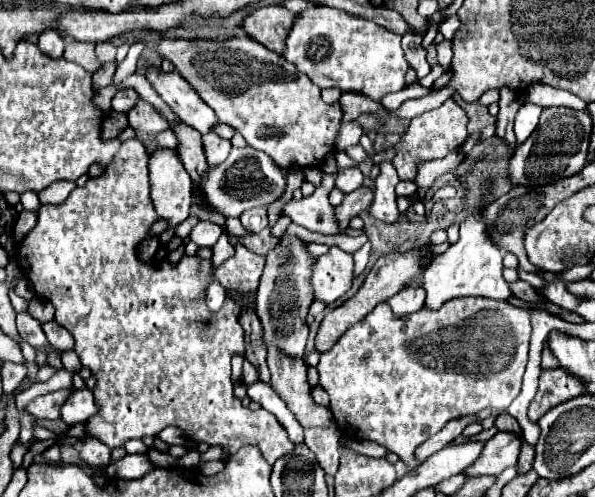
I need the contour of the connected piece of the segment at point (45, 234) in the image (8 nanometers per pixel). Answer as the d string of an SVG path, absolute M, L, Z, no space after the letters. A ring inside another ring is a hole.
M131 139L131 141L125 141L119 149L119 153L115 155L113 159L113 165L109 165L109 169L105 169L105 173L101 177L95 177L95 179L89 179L85 187L75 187L71 191L71 195L67 197L67 201L63 205L41 205L41 211L39 211L39 217L37 217L37 225L35 229L31 229L31 233L27 233L27 237L21 241L21 247L19 247L19 255L21 259L17 259L21 271L25 273L25 277L29 279L35 291L37 297L45 297L47 301L53 303L55 307L55 321L65 327L73 339L75 339L75 345L73 349L77 349L77 355L81 359L81 363L85 367L91 369L93 377L97 379L97 385L93 389L93 395L97 399L97 405L99 405L99 411L87 421L87 435L91 437L97 437L99 441L103 441L109 449L115 449L115 447L123 447L125 441L129 439L141 439L145 435L149 437L155 437L159 431L163 431L165 427L169 425L175 425L179 427L191 441L195 443L209 443L209 445L223 445L229 449L229 453L235 453L239 451L243 445L255 445L261 449L263 457L273 465L279 457L283 457L285 453L291 453L295 443L289 439L287 431L283 425L277 423L277 417L265 409L259 409L259 411L251 411L249 407L243 407L241 401L233 395L233 381L231 381L231 359L235 355L241 355L245 357L245 331L239 323L239 315L241 315L241 303L239 299L233 295L237 293L239 297L245 297L245 299L253 299L257 295L257 285L259 285L259 279L261 279L261 273L263 273L263 267L265 267L265 257L253 253L251 249L247 249L245 245L237 243L235 245L235 255L231 259L227 259L225 263L221 265L213 265L209 259L201 259L199 255L185 255L181 257L181 261L177 265L171 265L169 259L163 259L159 265L155 265L155 261L141 261L137 257L137 245L147 237L151 225L159 219L155 209L153 209L153 201L151 201L151 195L149 195L149 175L147 175L147 151L145 147L137 141L137 139ZM211 281L219 281L223 287L225 287L225 305L217 311L217 313L209 313L209 307L205 305L205 289L211 285ZM153 345L167 345L163 349L147 349L147 347L153 347Z

